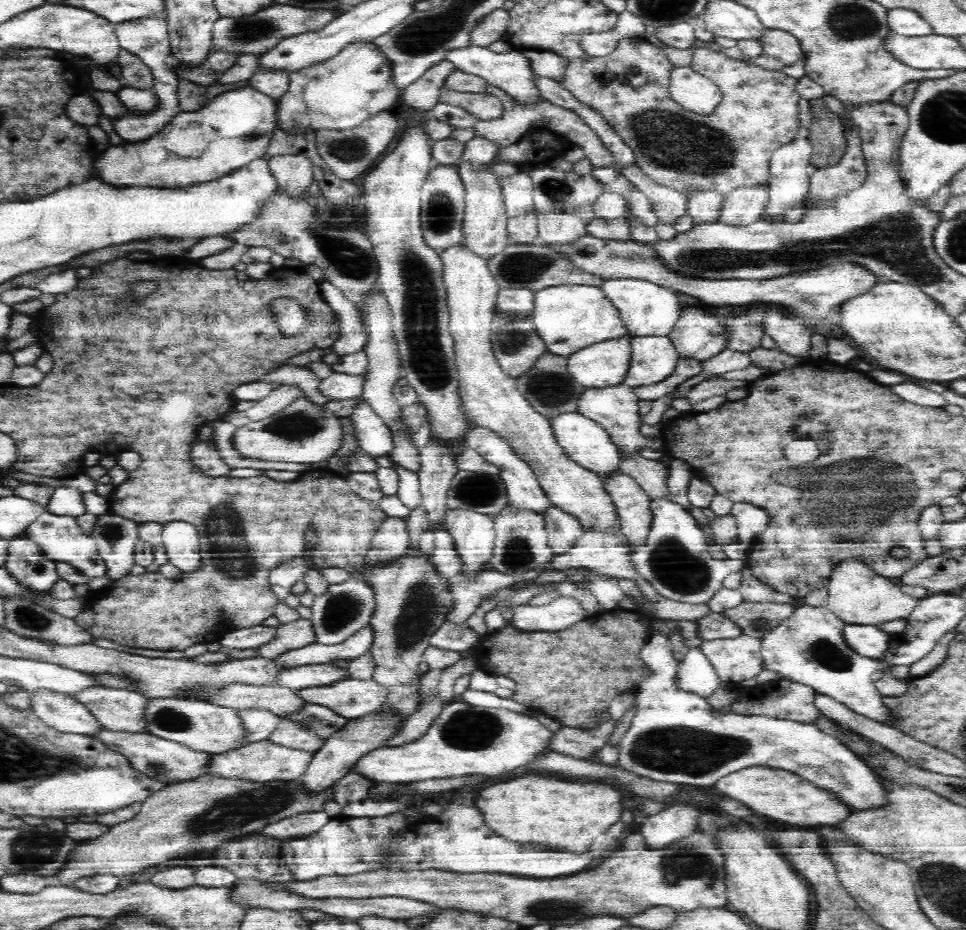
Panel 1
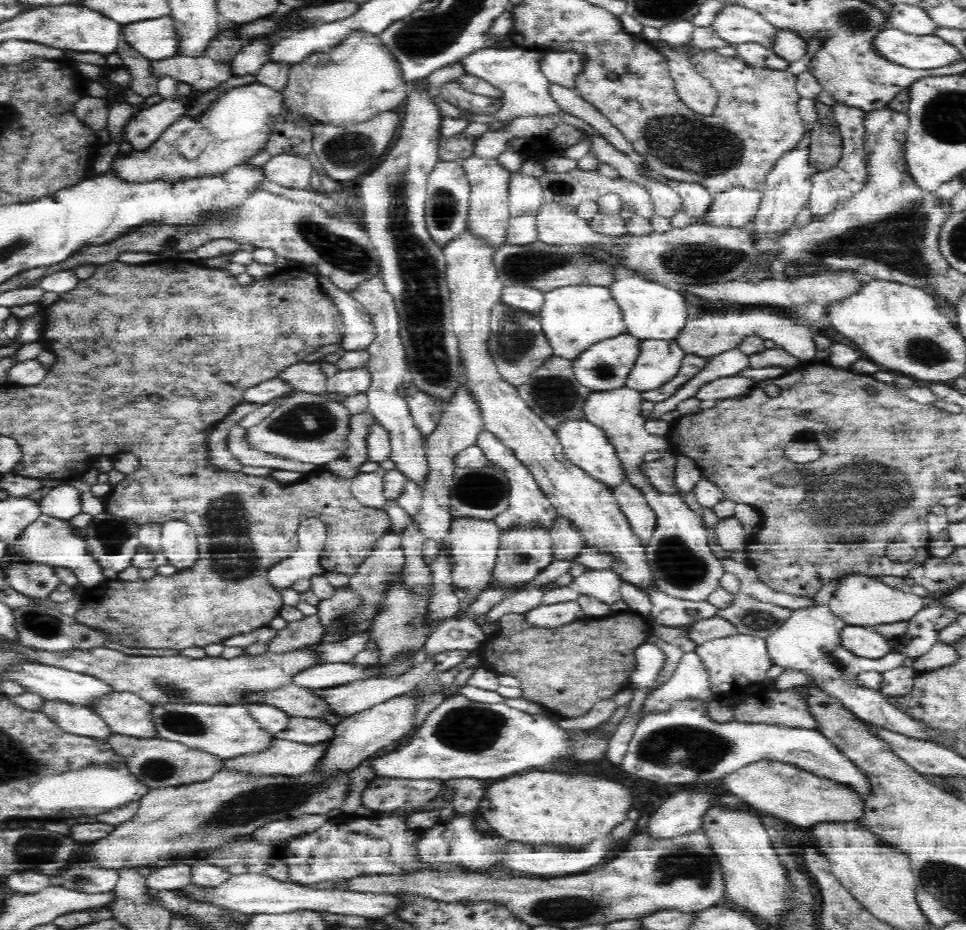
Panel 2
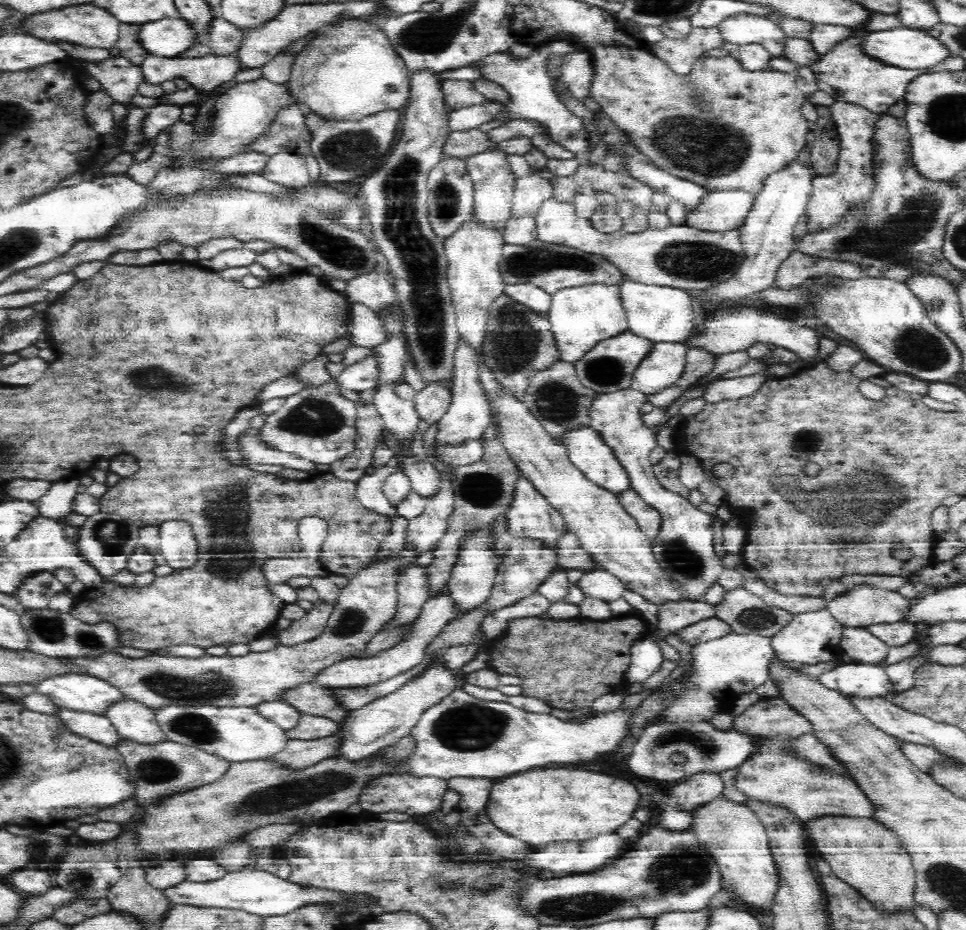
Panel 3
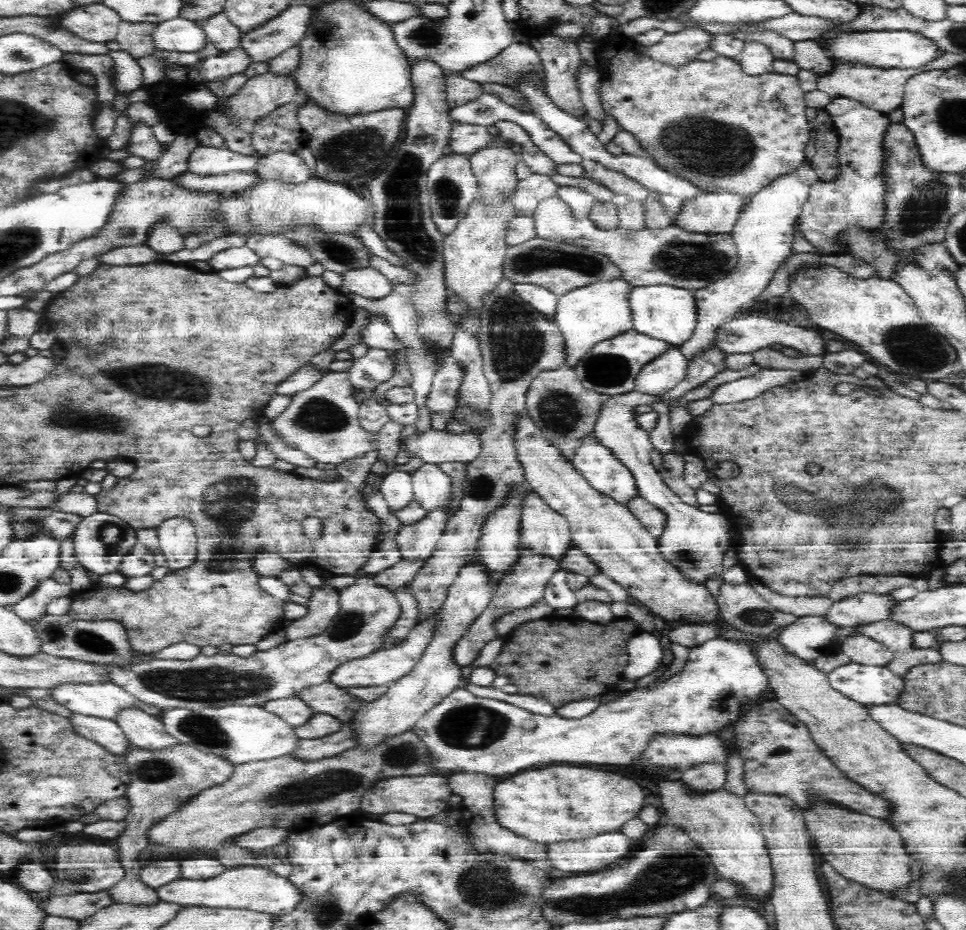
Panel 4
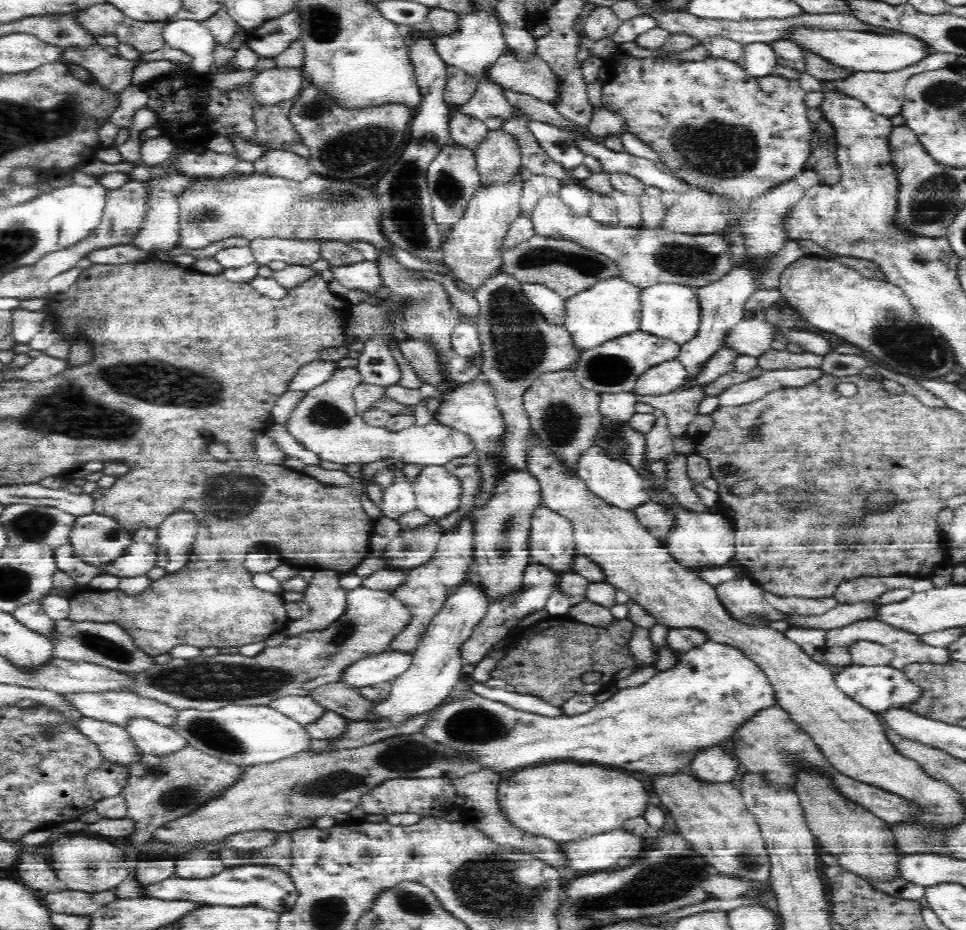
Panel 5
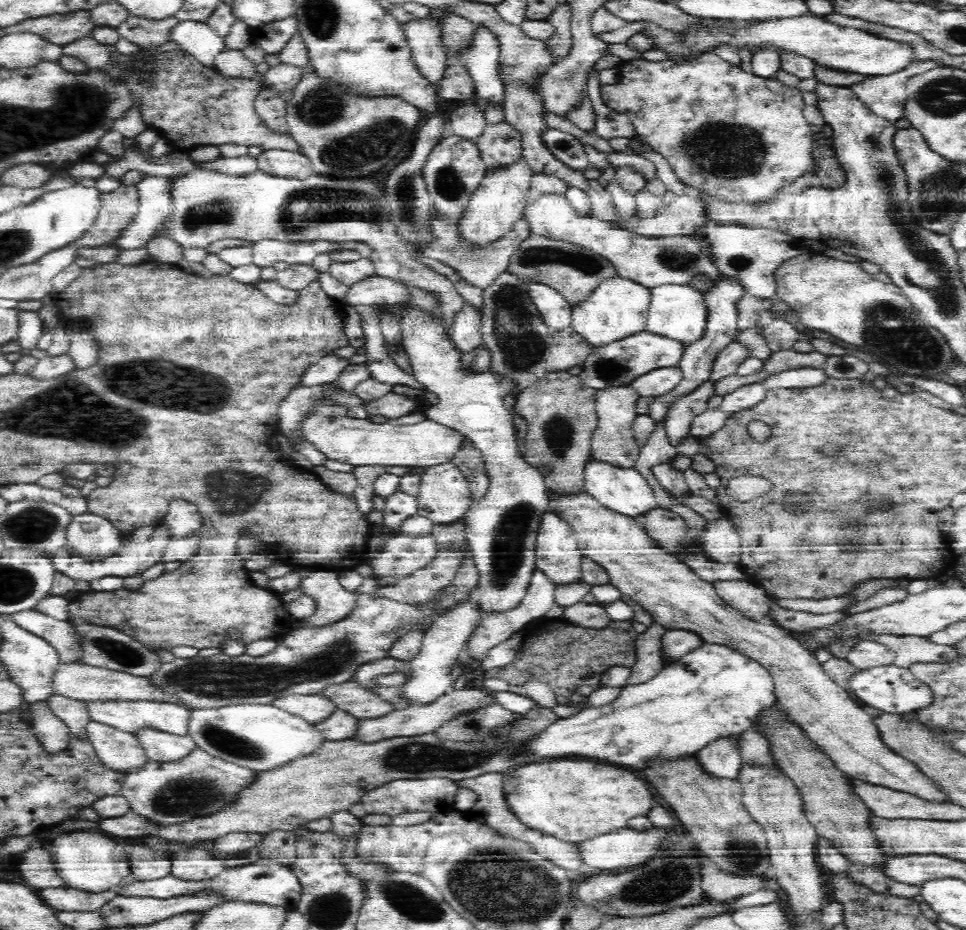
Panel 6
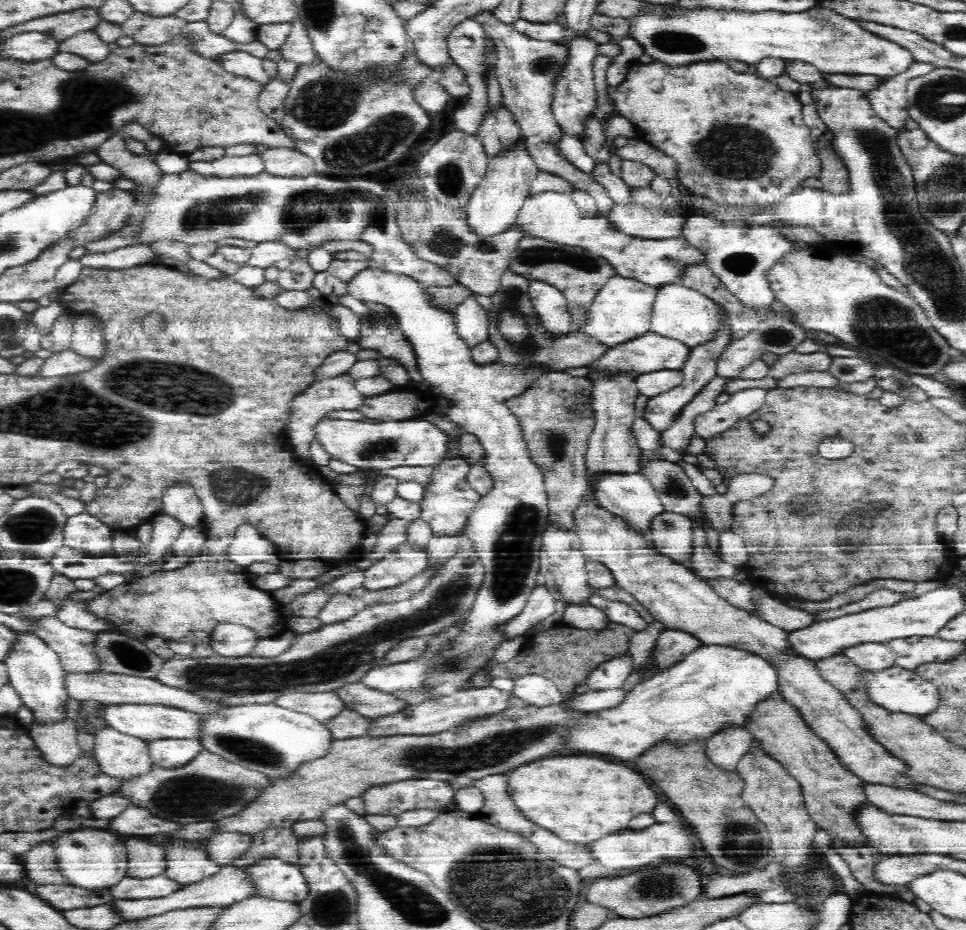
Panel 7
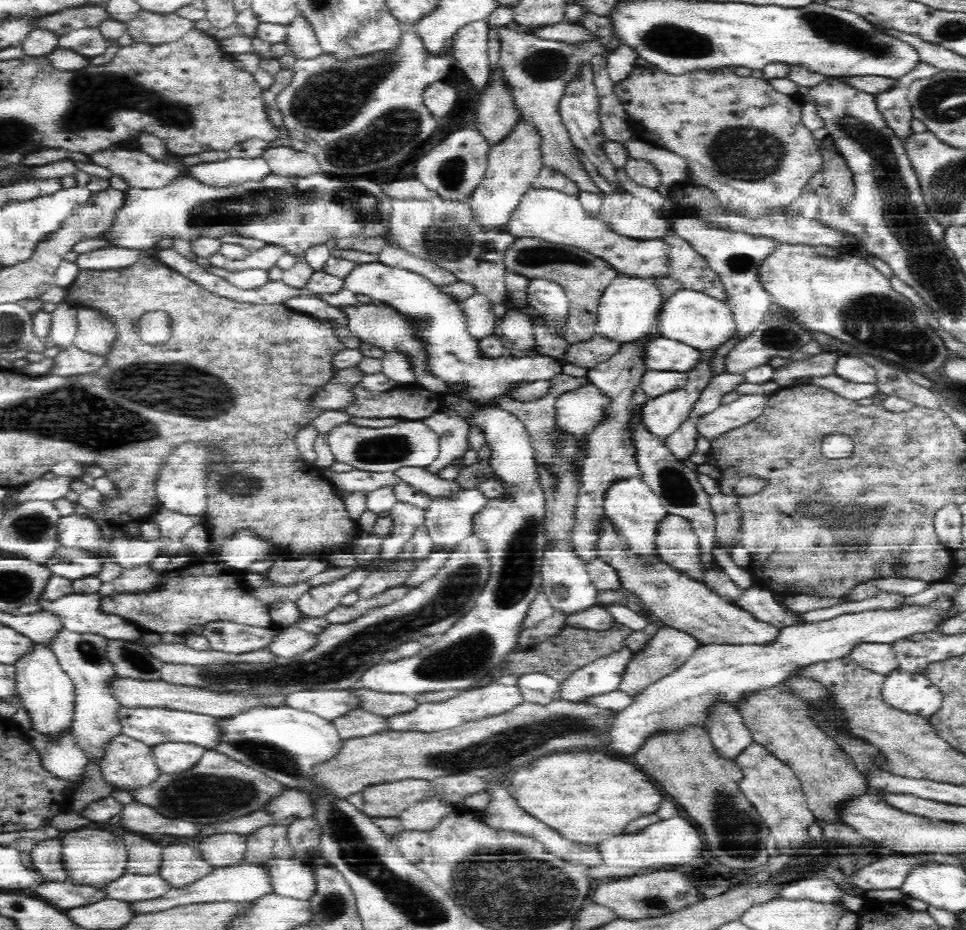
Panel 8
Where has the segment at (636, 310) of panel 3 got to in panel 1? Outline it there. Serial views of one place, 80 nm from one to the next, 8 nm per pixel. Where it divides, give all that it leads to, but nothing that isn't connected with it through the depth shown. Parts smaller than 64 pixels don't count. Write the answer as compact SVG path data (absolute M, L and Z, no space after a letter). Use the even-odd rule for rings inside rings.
M640 278L608 279L601 288L608 294L608 299L617 306L619 315L624 319L627 334L634 337L670 336L678 327L686 308L680 303L680 298L674 290Z

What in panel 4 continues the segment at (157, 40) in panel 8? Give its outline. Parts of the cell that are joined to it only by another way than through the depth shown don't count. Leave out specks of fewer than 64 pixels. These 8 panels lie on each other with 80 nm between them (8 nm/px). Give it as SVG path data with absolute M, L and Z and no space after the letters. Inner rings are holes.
M123 20L118 26L115 39L120 43L121 49L129 52L134 58L152 55L158 49L153 35L158 25Z

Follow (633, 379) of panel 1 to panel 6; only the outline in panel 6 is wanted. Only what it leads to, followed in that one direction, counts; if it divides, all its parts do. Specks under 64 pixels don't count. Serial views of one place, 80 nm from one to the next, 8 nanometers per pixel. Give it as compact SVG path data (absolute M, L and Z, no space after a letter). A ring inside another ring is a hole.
M658 368L635 378L631 385L641 396L658 396L676 388L682 380L680 368Z

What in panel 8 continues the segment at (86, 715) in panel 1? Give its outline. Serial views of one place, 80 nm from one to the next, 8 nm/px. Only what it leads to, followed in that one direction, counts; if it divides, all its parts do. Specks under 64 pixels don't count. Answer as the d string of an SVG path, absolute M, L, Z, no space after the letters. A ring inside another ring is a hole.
M118 736L102 762L103 777L116 790L130 794L151 787L164 774L156 765L154 749L128 736Z

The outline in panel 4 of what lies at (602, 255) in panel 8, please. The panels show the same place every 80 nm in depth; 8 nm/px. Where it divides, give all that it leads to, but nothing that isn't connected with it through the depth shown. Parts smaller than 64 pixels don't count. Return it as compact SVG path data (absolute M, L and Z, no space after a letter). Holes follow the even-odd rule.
M558 195L542 199L533 220L538 237L565 241L609 257L621 270L621 278L632 284L633 288L668 284L693 291L704 289L724 279L736 264L736 247L731 233L700 234L685 232L670 225L647 225L640 231L630 231L623 227L602 229L589 217L574 217L571 209Z

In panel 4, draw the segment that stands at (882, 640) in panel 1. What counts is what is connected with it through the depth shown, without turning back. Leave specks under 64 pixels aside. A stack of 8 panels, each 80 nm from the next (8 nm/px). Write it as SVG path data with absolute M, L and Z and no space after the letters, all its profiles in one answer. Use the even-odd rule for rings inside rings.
M850 635L841 646L846 660L858 664L887 666L894 653L882 643L862 635Z

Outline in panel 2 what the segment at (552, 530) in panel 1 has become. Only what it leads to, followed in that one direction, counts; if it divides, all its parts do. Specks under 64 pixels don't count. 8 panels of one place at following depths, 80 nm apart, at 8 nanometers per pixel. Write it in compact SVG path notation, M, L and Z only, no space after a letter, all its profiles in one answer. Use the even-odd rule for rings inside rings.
M562 517L551 532L555 560L573 563L579 561L585 549L580 531Z

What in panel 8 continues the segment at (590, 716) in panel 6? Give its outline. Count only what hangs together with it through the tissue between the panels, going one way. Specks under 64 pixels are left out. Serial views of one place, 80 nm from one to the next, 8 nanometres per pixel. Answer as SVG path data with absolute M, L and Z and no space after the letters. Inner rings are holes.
M950 597L924 607L902 605L895 609L841 614L815 623L780 626L776 638L758 644L701 645L686 664L675 673L661 678L640 696L634 704L620 711L612 730L610 748L618 752L636 752L642 742L654 732L684 729L689 725L705 724L707 709L719 697L737 705L743 694L788 680L811 664L838 660L851 654L856 645L874 642L894 644L896 640L916 632L932 632L936 628L936 610L946 608Z

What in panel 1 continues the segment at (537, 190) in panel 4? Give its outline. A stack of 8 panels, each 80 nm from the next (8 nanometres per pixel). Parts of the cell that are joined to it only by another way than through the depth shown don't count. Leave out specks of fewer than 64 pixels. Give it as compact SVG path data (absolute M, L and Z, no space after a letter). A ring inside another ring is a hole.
M519 171L503 178L503 197L509 218L536 213L535 184L529 173Z

